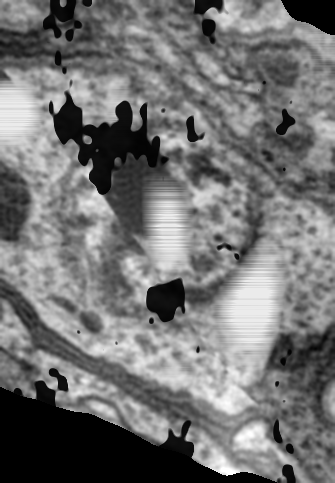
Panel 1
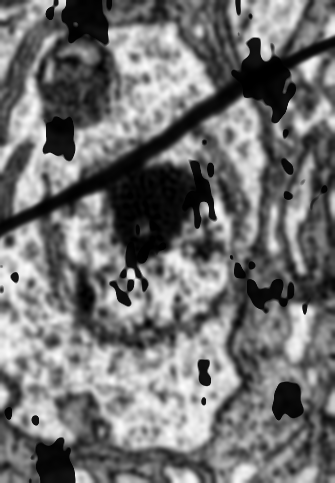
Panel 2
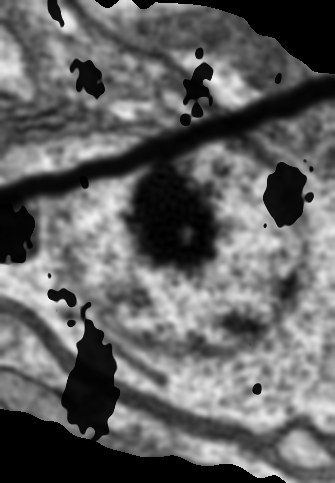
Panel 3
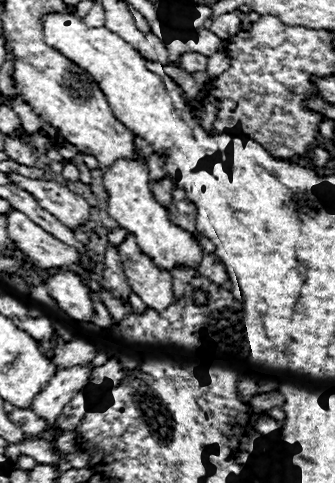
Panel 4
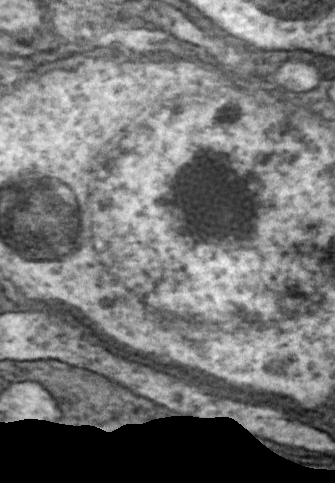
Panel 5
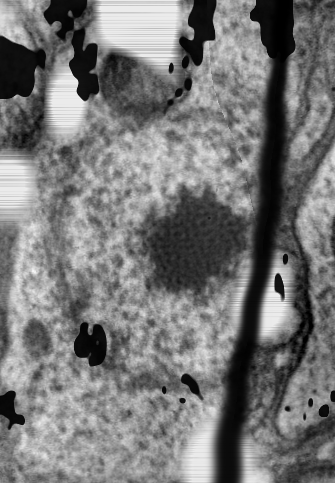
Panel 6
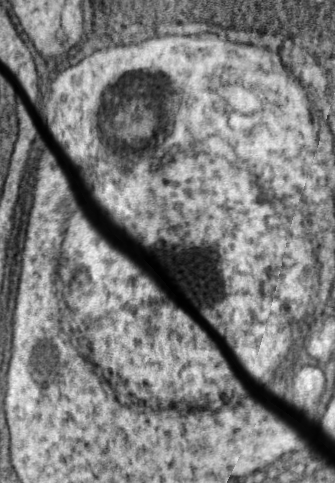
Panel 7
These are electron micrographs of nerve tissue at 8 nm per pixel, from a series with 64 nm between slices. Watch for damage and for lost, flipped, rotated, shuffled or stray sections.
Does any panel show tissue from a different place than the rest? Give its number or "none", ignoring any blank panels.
4

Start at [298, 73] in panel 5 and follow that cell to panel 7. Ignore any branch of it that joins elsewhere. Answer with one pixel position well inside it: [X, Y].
[323, 344]

